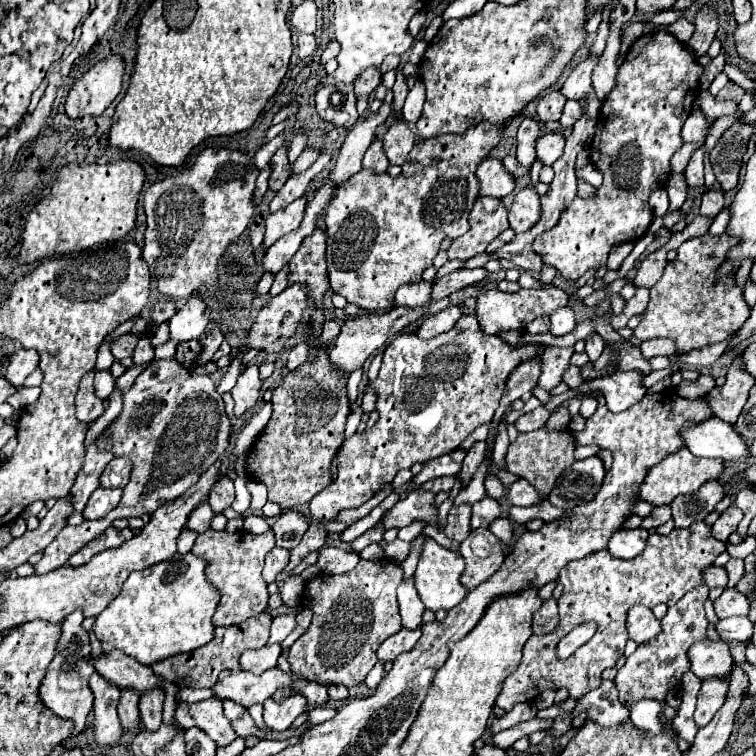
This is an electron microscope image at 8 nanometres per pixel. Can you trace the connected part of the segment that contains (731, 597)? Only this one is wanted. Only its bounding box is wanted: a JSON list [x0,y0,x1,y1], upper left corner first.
[714,588,750,618]

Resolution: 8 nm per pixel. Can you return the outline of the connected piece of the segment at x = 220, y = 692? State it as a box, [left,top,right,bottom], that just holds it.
[212,670,270,708]

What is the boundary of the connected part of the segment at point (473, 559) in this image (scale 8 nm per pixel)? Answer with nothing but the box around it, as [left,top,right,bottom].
[460,528,506,590]

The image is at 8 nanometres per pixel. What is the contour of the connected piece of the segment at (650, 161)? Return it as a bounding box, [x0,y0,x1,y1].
[534,32,704,280]

